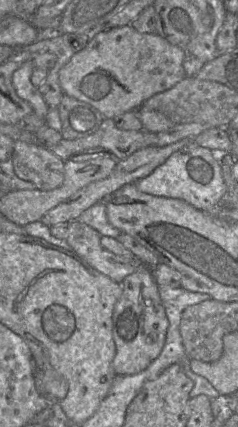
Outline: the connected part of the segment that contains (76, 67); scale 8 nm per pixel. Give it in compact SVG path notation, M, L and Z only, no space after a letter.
M130 25L114 27L97 34L82 50L78 51L70 58L70 60L59 71L59 84L63 94L76 100L88 103L97 109L104 118L113 119L114 117L119 116L125 112L136 111L147 99L153 95L164 92L183 80L186 77L183 68L183 62L186 57L186 50L169 43L166 39L156 33L140 33Z

